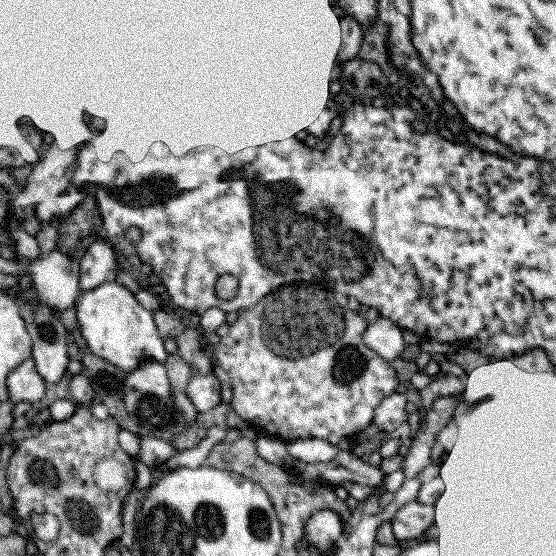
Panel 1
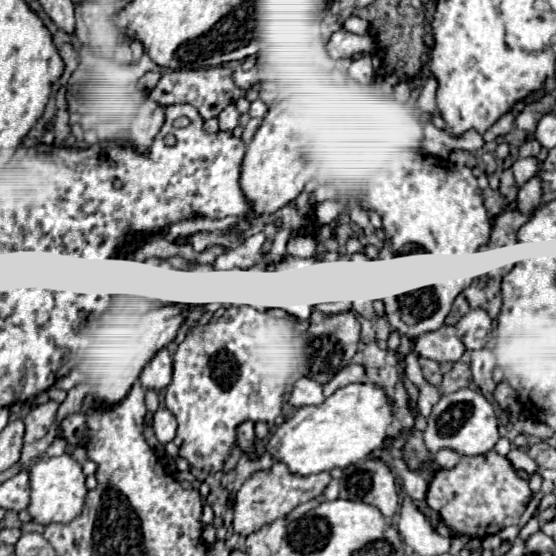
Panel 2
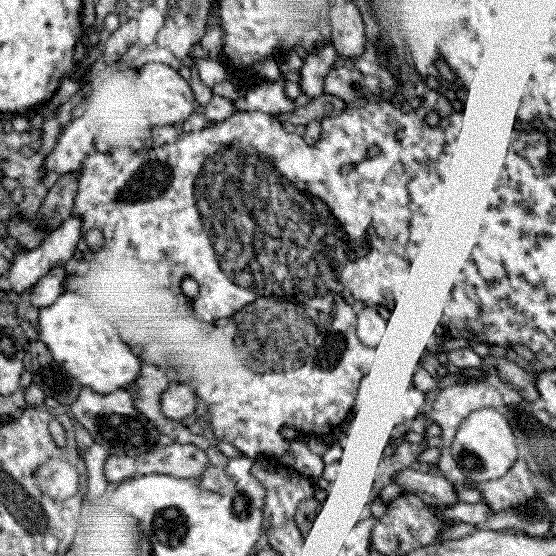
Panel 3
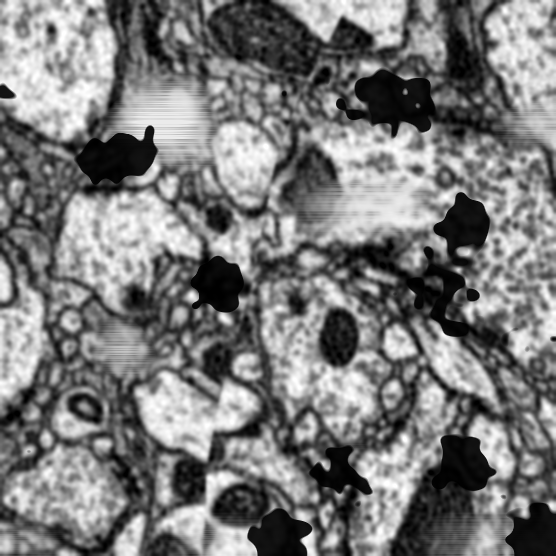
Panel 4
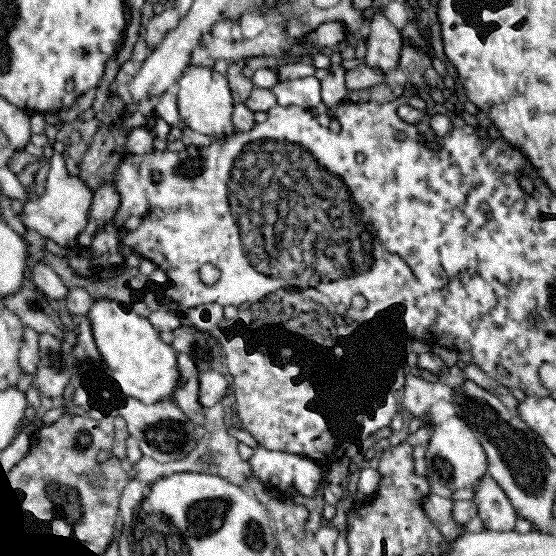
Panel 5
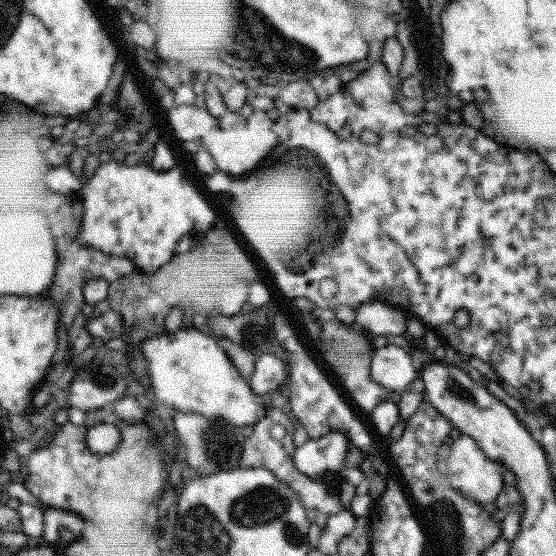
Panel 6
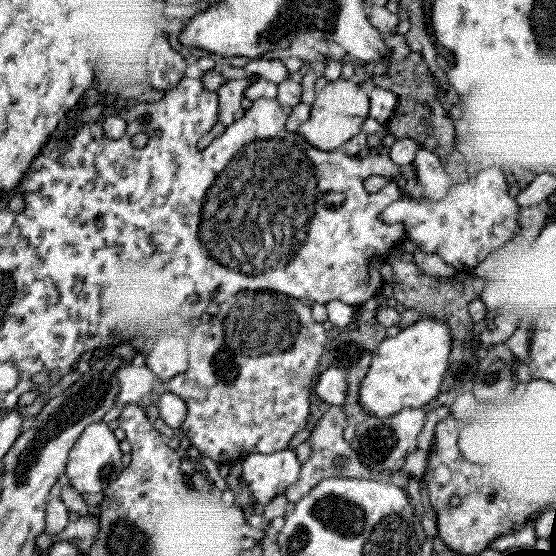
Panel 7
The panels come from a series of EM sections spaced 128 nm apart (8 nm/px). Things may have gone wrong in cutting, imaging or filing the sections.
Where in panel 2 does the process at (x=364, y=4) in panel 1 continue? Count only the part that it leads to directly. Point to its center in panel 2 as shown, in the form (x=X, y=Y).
(x=146, y=120)

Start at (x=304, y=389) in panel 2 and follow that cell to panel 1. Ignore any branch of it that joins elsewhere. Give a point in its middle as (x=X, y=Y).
(x=204, y=393)

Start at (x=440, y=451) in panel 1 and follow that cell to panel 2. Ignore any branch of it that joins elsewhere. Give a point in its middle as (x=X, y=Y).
(x=57, y=487)

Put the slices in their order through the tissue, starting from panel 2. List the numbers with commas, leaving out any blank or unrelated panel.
2, 4, 6, 7, 5, 3, 1

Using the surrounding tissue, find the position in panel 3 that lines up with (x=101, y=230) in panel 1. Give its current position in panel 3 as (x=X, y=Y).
(x=62, y=239)

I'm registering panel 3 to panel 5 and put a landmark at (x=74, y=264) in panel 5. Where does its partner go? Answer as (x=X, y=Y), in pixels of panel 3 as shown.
(x=45, y=270)

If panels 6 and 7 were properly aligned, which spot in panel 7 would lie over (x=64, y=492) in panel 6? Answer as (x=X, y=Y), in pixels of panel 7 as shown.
(x=515, y=498)

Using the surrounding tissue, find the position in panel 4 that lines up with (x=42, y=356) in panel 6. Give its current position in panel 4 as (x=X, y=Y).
(x=16, y=377)

